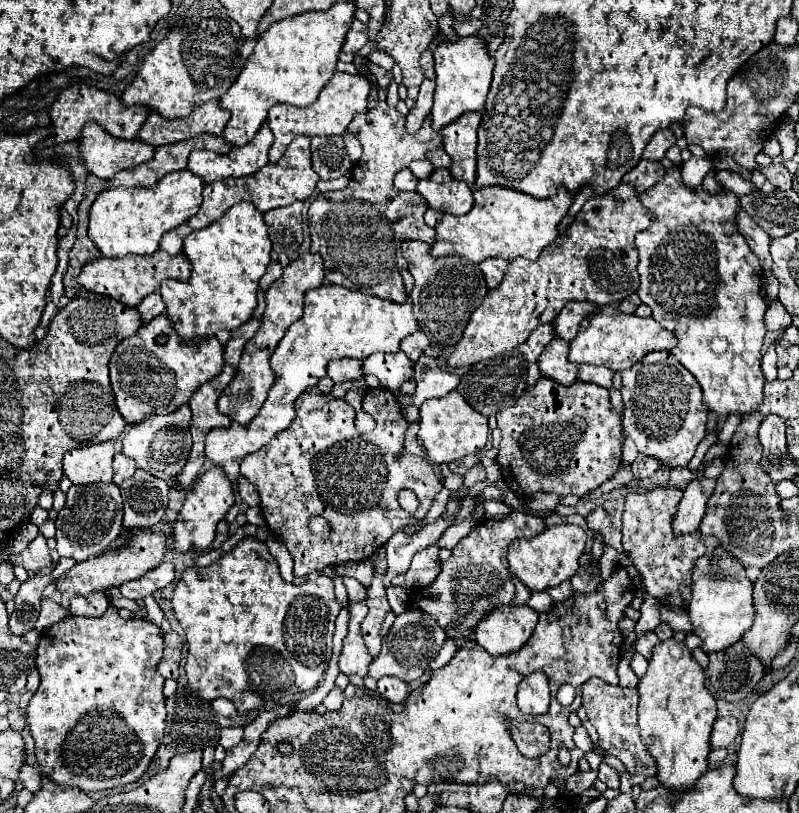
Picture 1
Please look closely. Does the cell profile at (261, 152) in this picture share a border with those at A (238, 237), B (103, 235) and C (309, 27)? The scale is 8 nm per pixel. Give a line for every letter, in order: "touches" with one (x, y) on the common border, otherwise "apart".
A: apart
B: touches (196, 175)
C: touches (251, 140)

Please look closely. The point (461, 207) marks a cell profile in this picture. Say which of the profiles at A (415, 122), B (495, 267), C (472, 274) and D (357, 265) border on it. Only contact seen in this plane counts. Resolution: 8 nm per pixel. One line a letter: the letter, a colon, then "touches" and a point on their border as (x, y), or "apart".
A: apart
B: apart
C: apart
D: touches (423, 198)

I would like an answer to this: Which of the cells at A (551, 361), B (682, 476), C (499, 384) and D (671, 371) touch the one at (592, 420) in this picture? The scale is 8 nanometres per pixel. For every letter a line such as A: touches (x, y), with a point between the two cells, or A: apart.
A: touches (557, 382)
B: apart
C: touches (513, 404)
D: touches (622, 426)

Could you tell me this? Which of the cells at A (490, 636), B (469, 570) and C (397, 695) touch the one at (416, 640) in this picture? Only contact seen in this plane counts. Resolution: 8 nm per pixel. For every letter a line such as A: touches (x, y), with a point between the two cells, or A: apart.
A: apart
B: touches (432, 618)
C: touches (393, 676)

